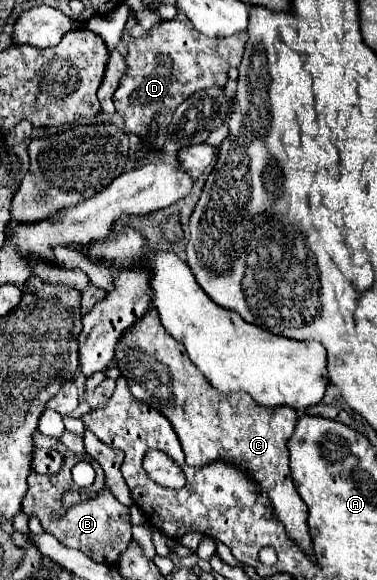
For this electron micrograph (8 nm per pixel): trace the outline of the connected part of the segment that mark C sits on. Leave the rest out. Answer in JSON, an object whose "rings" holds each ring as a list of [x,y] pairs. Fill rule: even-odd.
{"rings":[[[151,307],[131,329],[127,329],[115,347],[117,367],[127,379],[135,399],[145,401],[163,413],[171,423],[185,451],[187,465],[203,465],[211,461],[233,461],[243,465],[269,495],[275,515],[283,521],[289,537],[307,553],[311,551],[311,535],[307,527],[307,507],[289,475],[287,439],[293,435],[297,413],[291,407],[263,407],[251,395],[239,391],[223,395],[191,363],[185,347],[177,343],[161,325],[155,307]]]}

